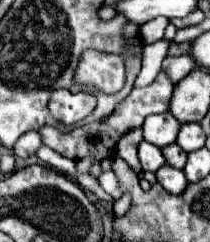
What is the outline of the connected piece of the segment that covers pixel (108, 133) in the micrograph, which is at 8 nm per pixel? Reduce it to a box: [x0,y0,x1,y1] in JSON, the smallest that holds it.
[39,71,175,177]

